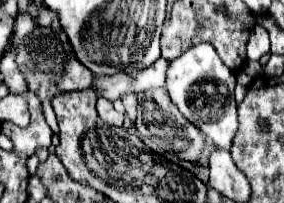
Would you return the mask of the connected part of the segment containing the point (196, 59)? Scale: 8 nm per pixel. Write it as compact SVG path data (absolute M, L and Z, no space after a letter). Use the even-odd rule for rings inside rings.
M209 43L195 45L191 49L187 49L185 53L181 53L177 59L173 59L167 69L165 87L167 87L171 101L177 105L177 109L183 113L183 117L189 123L193 123L215 147L225 149L225 151L231 149L233 137L239 127L237 101L235 101L235 73L227 65L223 65L223 61L219 59L213 45L209 45ZM213 91L215 91L215 97L223 95L225 105L217 105L217 103L215 103L215 107L205 105L205 99L211 99Z

